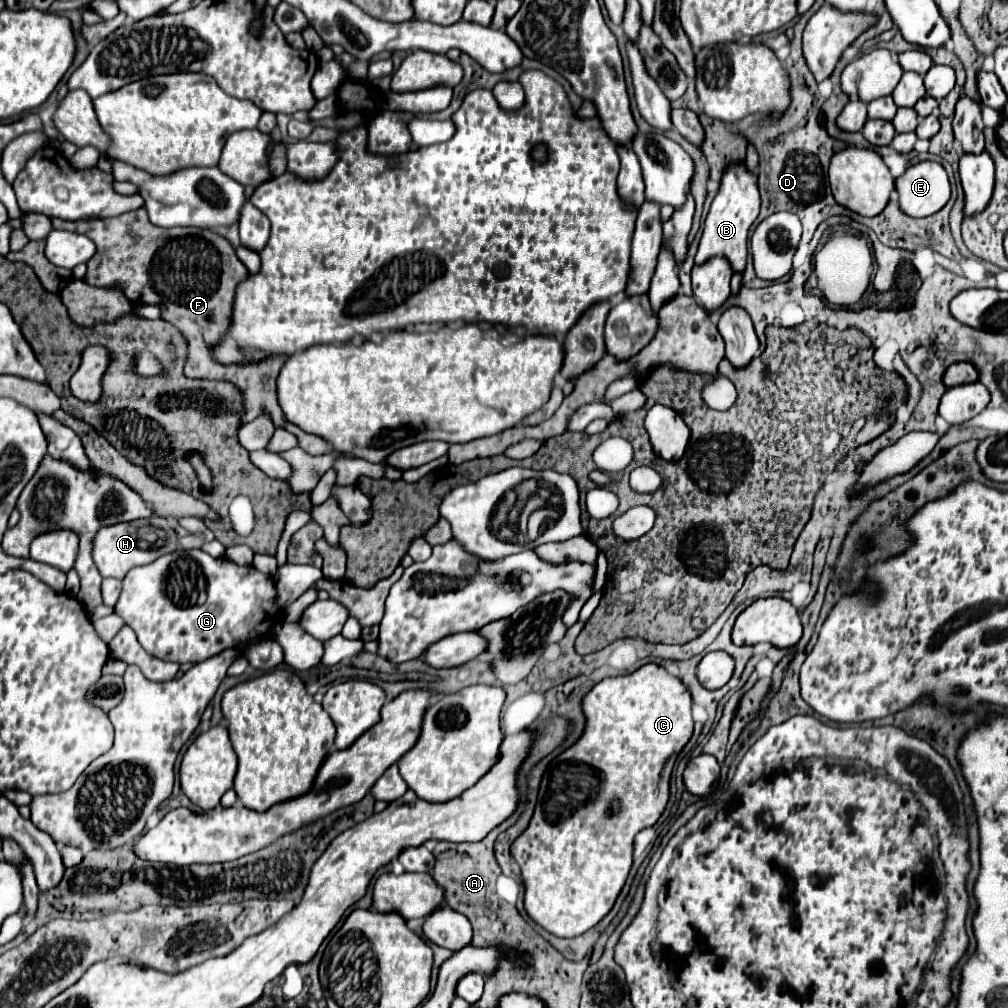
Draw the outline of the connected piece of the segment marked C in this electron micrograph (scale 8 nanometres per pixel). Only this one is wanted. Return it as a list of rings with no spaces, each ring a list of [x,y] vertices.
[[[647,663],[643,667],[639,667],[637,671],[629,673],[629,675],[619,675],[619,677],[605,677],[603,681],[599,681],[591,691],[587,691],[581,699],[581,709],[585,715],[585,729],[583,735],[569,747],[565,749],[559,757],[555,757],[545,773],[543,773],[543,781],[539,787],[539,799],[531,817],[529,827],[513,841],[511,845],[511,855],[513,859],[521,865],[521,879],[525,885],[525,911],[527,915],[541,925],[545,931],[557,935],[557,937],[575,937],[581,935],[585,931],[589,931],[593,925],[597,925],[613,907],[619,891],[625,885],[625,879],[629,875],[631,869],[631,855],[633,855],[633,837],[645,829],[657,823],[657,819],[661,817],[661,813],[665,811],[667,799],[669,799],[669,777],[671,777],[671,769],[673,769],[673,757],[679,755],[679,751],[685,747],[685,743],[691,739],[693,735],[693,719],[691,719],[691,695],[687,691],[687,687],[673,675],[669,675],[661,665],[655,663]]]

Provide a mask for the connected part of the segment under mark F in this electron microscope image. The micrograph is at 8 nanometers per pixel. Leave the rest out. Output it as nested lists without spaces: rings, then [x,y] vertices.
[[[139,207],[135,211],[111,217],[111,219],[85,219],[85,221],[63,221],[53,219],[55,229],[71,229],[71,231],[83,231],[95,245],[97,253],[87,263],[87,275],[85,281],[91,287],[109,287],[119,285],[123,293],[133,299],[133,303],[149,303],[157,305],[163,311],[163,319],[169,323],[175,323],[183,335],[189,339],[189,357],[185,363],[185,375],[195,379],[227,379],[235,383],[243,391],[247,415],[243,417],[243,423],[255,419],[259,413],[269,413],[273,417],[275,427],[283,427],[283,411],[277,399],[277,375],[283,367],[283,363],[289,359],[289,355],[269,355],[261,359],[259,363],[241,363],[241,365],[223,365],[213,357],[213,347],[223,339],[223,335],[231,327],[231,309],[235,299],[235,289],[239,283],[243,283],[249,277],[249,271],[245,265],[237,259],[235,249],[229,245],[229,241],[215,231],[203,231],[197,227],[173,227],[163,229],[149,221],[145,207]]]

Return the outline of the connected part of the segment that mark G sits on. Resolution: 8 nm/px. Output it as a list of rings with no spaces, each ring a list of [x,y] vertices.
[[[179,549],[153,563],[133,567],[123,577],[115,613],[133,627],[147,653],[165,661],[199,663],[227,647],[241,651],[255,637],[267,637],[279,619],[273,599],[273,577],[259,573],[255,567],[241,567],[225,557],[215,559],[203,549]]]

